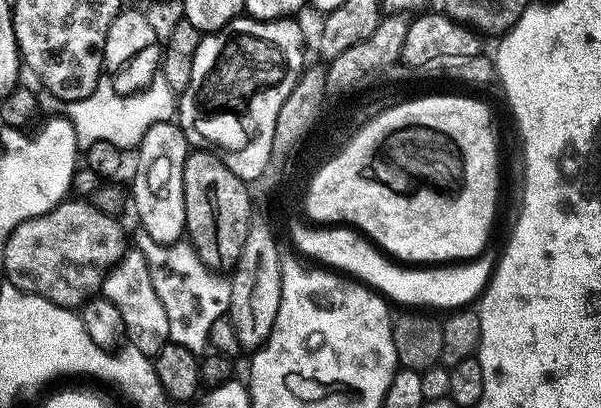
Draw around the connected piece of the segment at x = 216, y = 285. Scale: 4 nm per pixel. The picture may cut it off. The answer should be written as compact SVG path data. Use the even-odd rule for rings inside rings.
M136 226L131 233L131 243L141 251L149 265L150 281L157 297L164 304L168 316L169 337L172 343L201 355L208 348L208 333L217 318L222 317L231 307L231 282L222 274L212 273L201 264L196 251L185 241L171 245L157 243L144 228Z

